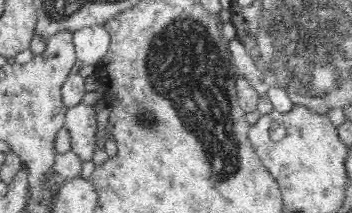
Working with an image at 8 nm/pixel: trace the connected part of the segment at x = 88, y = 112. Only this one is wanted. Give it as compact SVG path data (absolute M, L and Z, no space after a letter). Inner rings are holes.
M83 102L75 107L67 107L64 127L70 137L70 150L83 162L91 160L97 147L97 131L99 131L93 107Z

